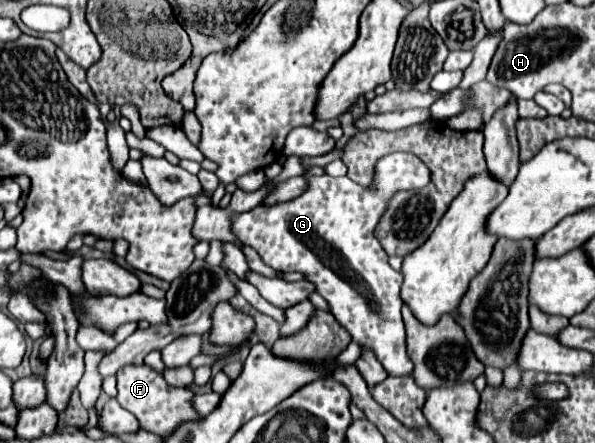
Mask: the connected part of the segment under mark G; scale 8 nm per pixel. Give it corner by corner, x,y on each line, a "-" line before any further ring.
396,151
390,155
384,155
376,161
374,167
374,181
370,187
362,187
348,177
312,177
308,175
308,189
298,195
296,199
290,199
288,203
276,203
276,205
258,205
246,213
232,215
232,233
244,243
254,247
262,261
278,271
300,271
306,275
308,281
316,285
316,291
330,303
332,315
338,319
338,323
352,335
352,341
364,345
366,349
374,351
382,367
388,371
388,375
410,375
412,373
412,361
406,355
406,341
404,341
404,323
402,323
402,299
400,299
400,287
402,287
402,273
394,271
388,265
388,255
374,237
374,229
380,223
384,211
388,209
388,203
396,191
408,191
408,189
422,189
430,183
432,173
422,163
422,159
416,159
416,155
406,151

